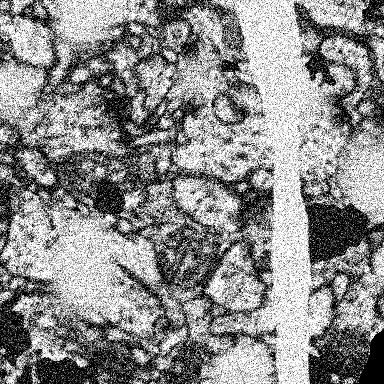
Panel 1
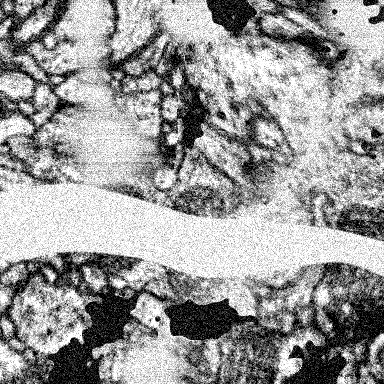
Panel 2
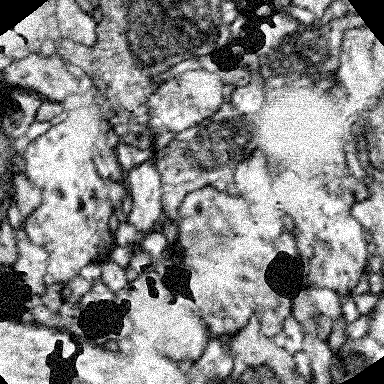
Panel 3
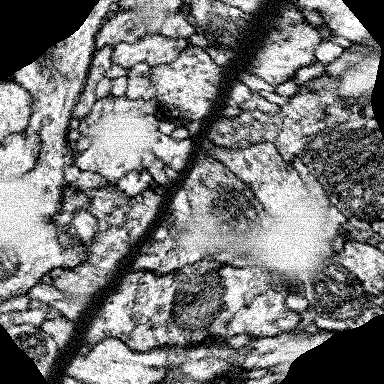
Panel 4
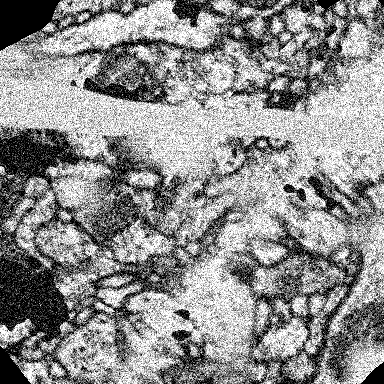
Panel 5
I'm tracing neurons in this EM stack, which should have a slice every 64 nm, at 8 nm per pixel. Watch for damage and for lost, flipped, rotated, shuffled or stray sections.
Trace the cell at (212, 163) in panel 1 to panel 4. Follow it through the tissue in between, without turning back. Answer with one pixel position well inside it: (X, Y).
(196, 88)

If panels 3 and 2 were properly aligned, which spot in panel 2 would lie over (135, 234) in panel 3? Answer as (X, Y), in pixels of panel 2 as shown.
(186, 105)

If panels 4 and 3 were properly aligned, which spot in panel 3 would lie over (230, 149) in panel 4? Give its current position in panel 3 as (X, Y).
(145, 138)

